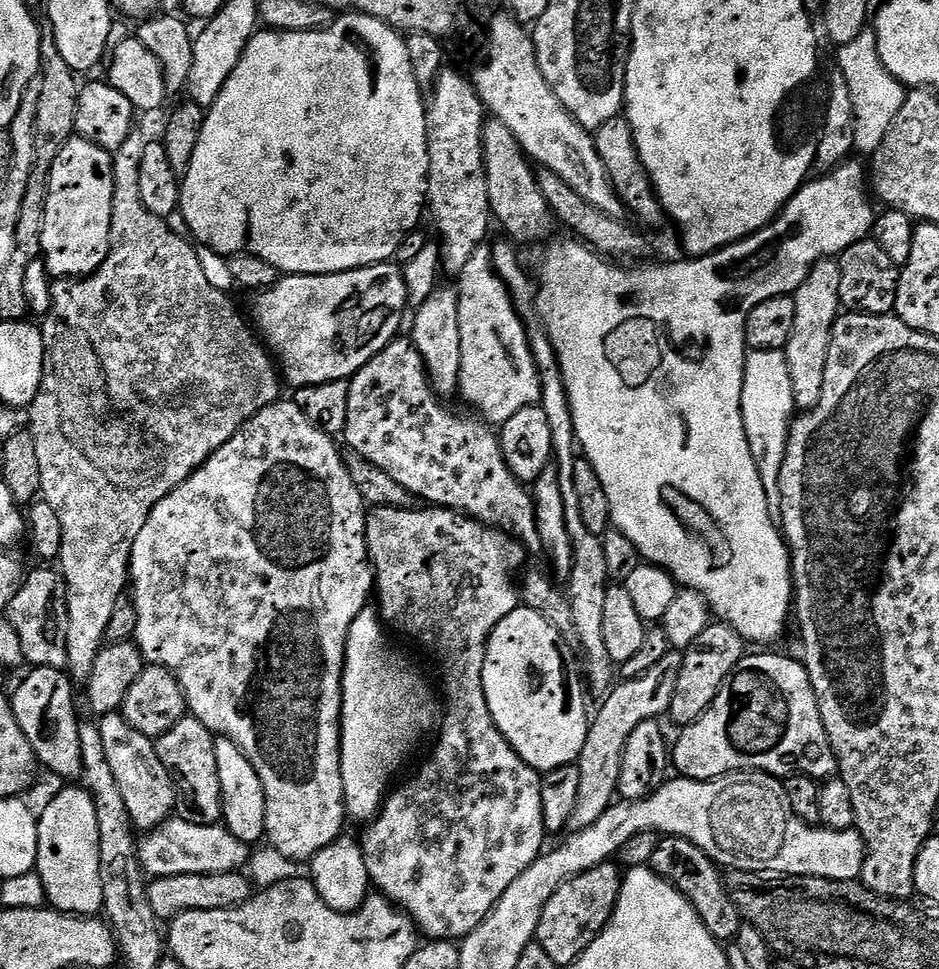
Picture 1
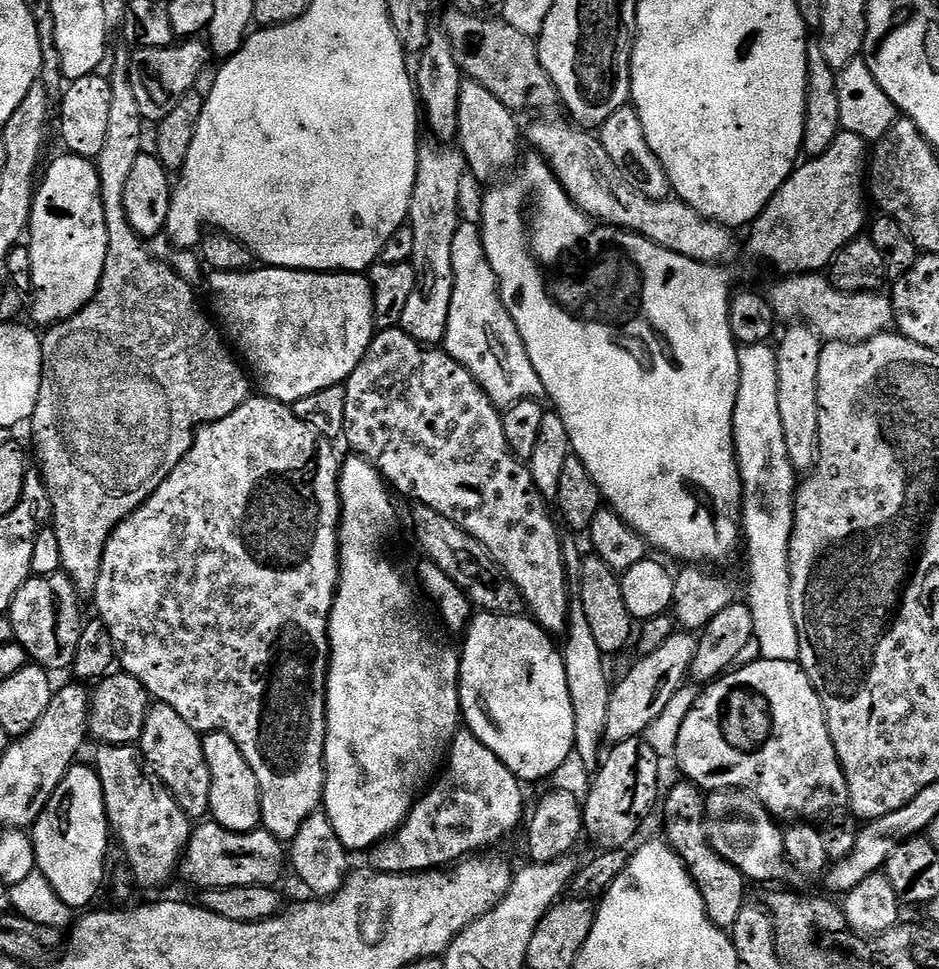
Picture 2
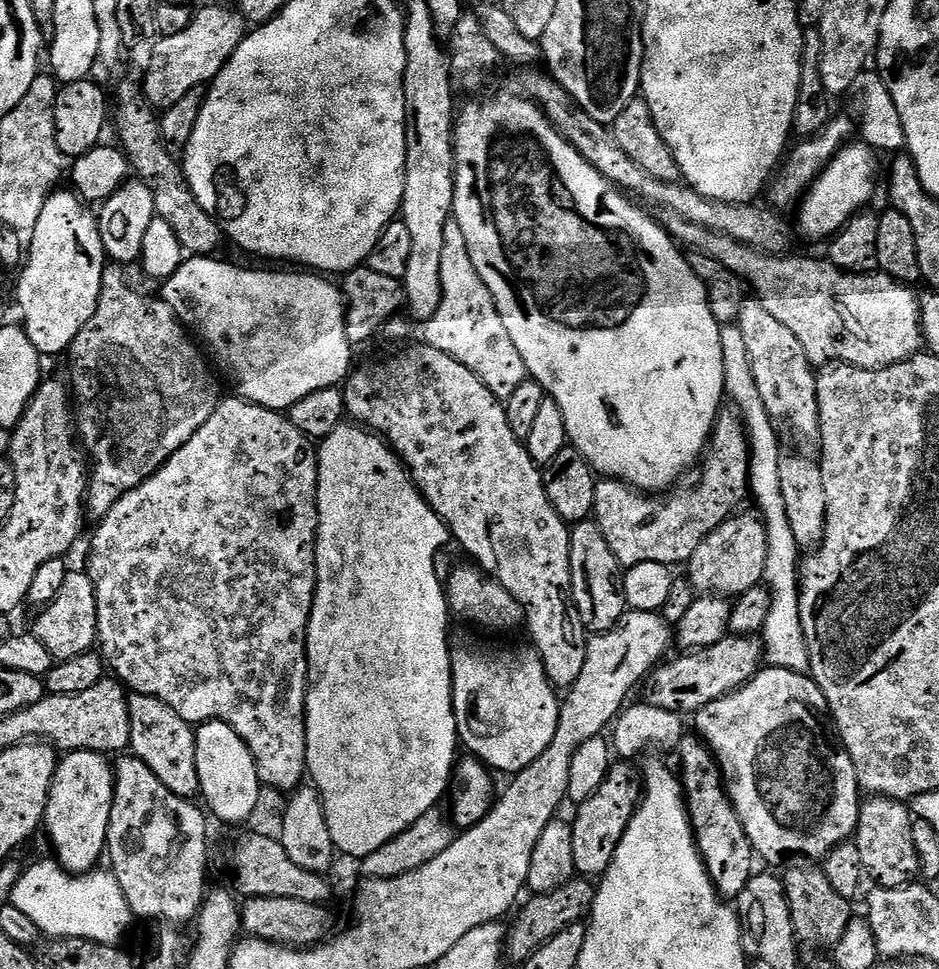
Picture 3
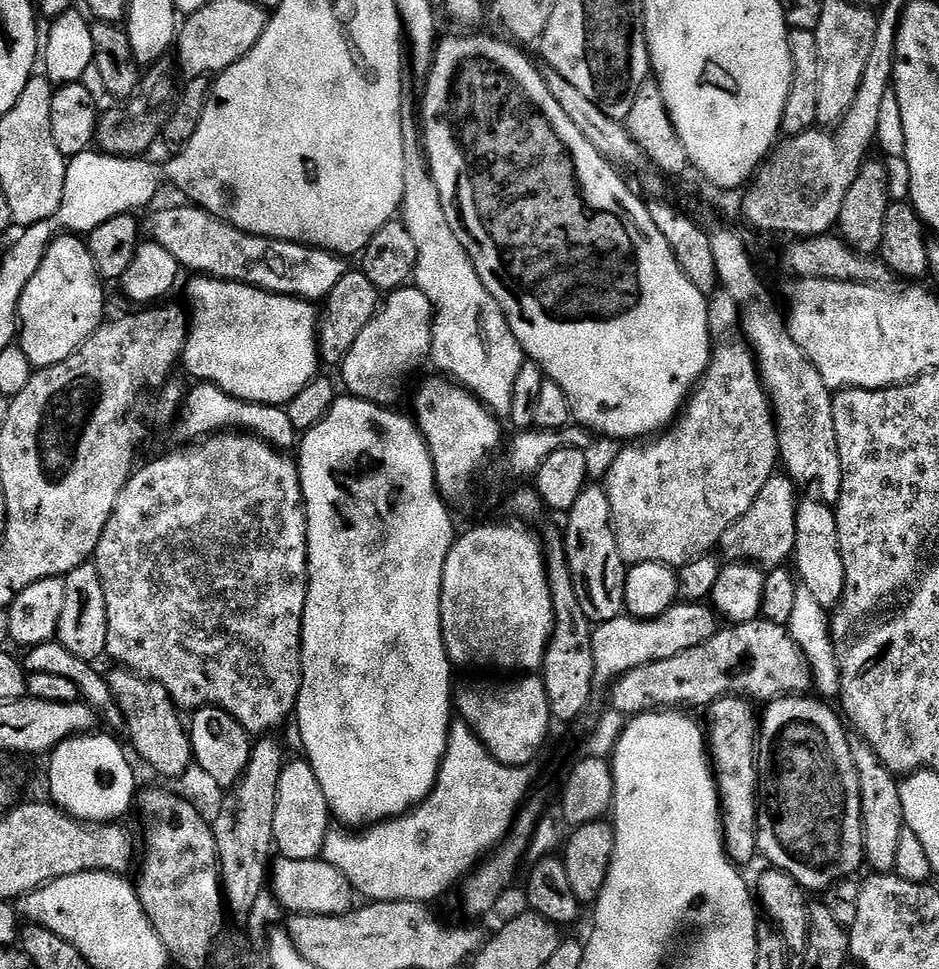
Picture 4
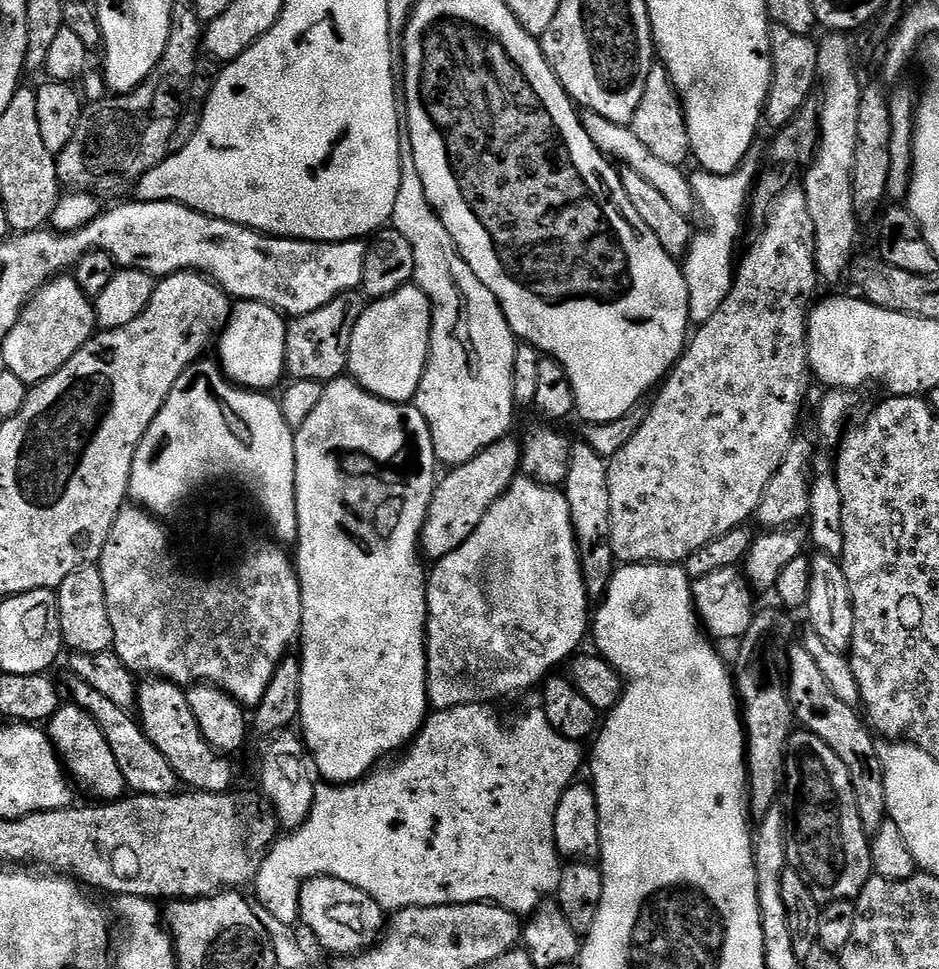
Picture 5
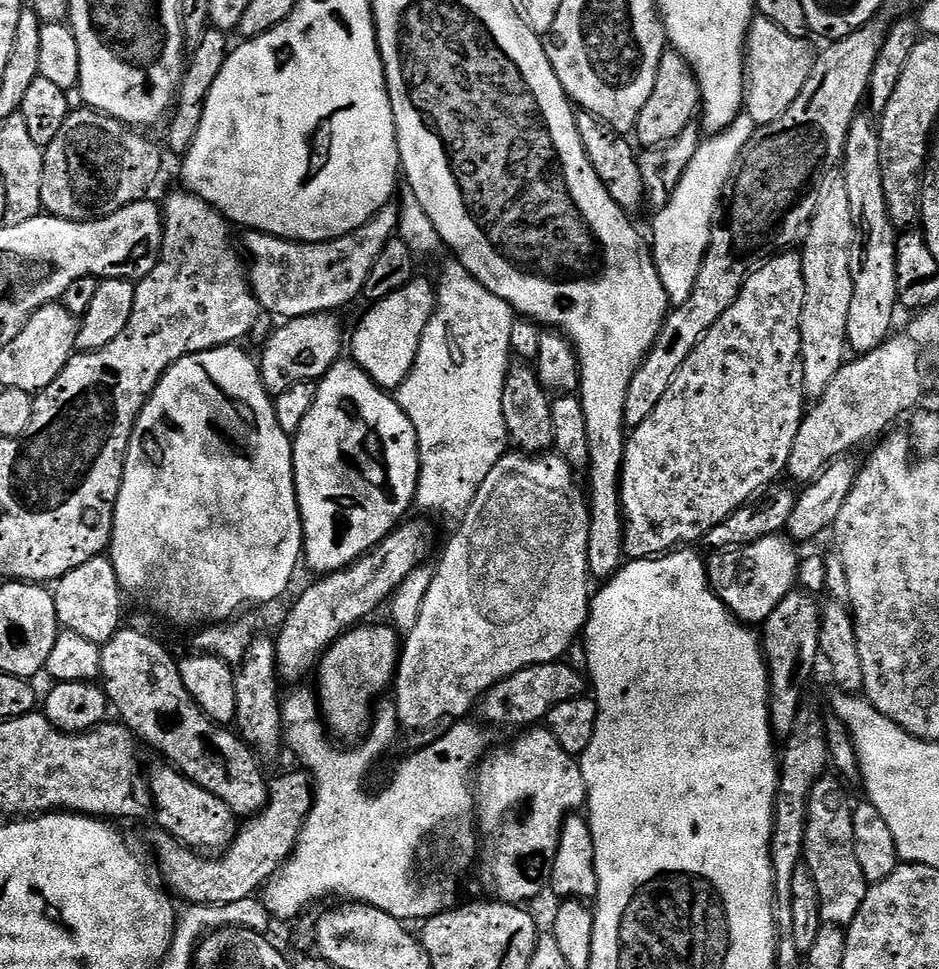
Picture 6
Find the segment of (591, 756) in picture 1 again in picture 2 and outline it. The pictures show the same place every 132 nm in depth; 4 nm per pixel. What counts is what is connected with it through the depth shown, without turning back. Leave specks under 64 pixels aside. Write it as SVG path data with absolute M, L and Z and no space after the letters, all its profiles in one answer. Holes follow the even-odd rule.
M677 630L658 650L645 652L640 661L619 681L615 681L610 698L610 714L606 714L605 741L609 745L621 744L635 736L643 737L648 727L670 706L670 698L685 687L689 679L694 654L698 654L699 639L691 632Z

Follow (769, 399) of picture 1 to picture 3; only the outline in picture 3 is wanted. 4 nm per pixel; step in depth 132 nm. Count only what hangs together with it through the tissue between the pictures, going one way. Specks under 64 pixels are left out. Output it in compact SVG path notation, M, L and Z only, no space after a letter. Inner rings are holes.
M725 324L720 329L722 342L722 358L724 359L724 391L733 400L735 411L744 418L744 426L748 433L748 453L750 454L750 496L760 509L759 515L766 526L768 535L768 553L766 554L766 570L763 583L772 595L770 618L766 618L762 633L764 660L771 667L785 668L791 672L807 673L811 669L810 654L806 638L802 632L800 617L800 570L802 549L794 538L794 530L790 530L790 518L786 516L786 501L782 498L782 482L778 479L778 462L782 445L777 425L772 415L762 402L762 394L758 394L758 382L754 380L754 370L750 370L750 358L746 354L746 341L742 338L742 330L736 324Z

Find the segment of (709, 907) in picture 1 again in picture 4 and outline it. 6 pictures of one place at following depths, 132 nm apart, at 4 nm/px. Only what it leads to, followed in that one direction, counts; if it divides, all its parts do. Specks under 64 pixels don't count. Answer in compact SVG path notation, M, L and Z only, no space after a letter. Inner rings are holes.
M719 696L708 705L702 719L716 789L720 791L724 852L737 866L745 866L758 856L758 801L761 799L760 771L756 768L758 712L752 707L753 701L743 696Z

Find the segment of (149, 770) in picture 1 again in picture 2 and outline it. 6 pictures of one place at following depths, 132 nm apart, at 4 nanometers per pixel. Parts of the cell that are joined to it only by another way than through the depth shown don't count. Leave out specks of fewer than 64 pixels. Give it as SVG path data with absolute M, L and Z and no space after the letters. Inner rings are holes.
M106 744L99 750L94 767L102 782L111 831L124 847L127 867L135 883L139 887L141 884L144 888L160 888L172 875L177 875L188 839L192 836L193 821L146 767L139 747Z

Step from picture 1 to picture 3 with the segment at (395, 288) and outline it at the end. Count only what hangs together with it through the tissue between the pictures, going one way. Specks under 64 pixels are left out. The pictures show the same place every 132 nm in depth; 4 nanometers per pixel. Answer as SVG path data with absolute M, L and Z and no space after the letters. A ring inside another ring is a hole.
M190 256L181 261L179 269L170 279L163 283L161 299L170 306L175 312L175 316L179 318L180 323L187 329L192 329L193 333L201 340L205 340L209 348L214 354L215 360L218 362L225 376L230 380L239 399L248 400L252 404L257 404L263 408L273 408L276 412L284 412L294 406L294 402L298 402L298 398L306 398L306 394L314 394L314 390L322 390L323 388L335 388L343 385L353 371L352 352L354 346L346 338L346 301L343 291L339 287L336 288L331 284L331 279L325 278L320 274L313 274L308 270L292 270L296 272L259 272L256 268L242 268L228 262L222 262L219 258L211 256Z

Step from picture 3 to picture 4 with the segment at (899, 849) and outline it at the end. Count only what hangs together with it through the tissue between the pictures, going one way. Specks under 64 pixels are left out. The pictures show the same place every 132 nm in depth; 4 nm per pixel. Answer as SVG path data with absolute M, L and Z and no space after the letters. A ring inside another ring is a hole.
M859 734L850 739L850 754L854 758L854 770L858 774L860 791L860 817L864 823L864 858L867 867L876 874L888 874L894 869L894 858L898 855L898 838L905 828L902 794L897 777L874 754L874 750Z

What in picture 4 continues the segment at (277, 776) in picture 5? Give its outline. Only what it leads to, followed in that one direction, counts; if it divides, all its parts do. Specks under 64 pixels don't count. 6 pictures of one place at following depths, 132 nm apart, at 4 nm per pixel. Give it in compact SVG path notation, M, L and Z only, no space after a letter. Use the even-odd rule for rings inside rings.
M289 759L278 778L278 798L274 810L274 830L272 838L274 848L286 860L314 860L323 853L324 839L330 831L330 813L326 794L322 794L322 786L318 786L318 778L314 774L307 759Z

